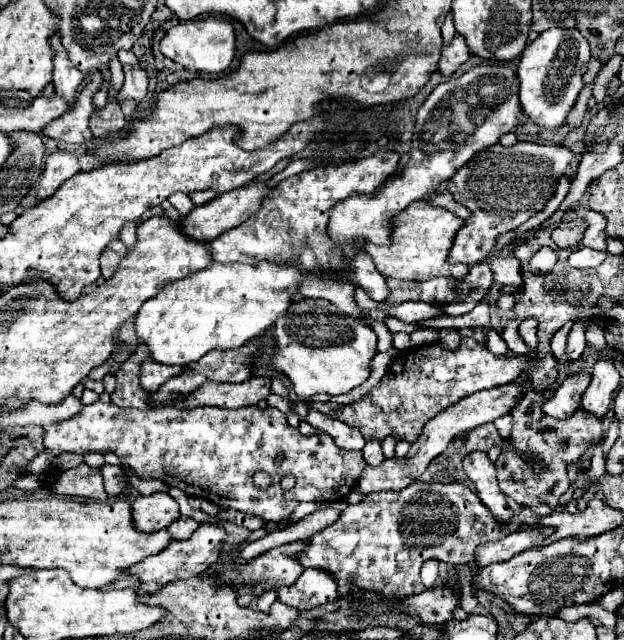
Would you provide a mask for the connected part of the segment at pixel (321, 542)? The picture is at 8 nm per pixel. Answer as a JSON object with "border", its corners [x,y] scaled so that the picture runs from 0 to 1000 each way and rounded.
{"border":[[[662,753],[662,756],[655,756],[652,763],[646,763],[646,766],[639,766],[639,769],[598,769],[598,772],[588,772],[575,788],[556,791],[556,794],[546,800],[546,806],[543,806],[543,813],[540,813],[537,819],[524,822],[518,831],[511,831],[511,834],[505,834],[502,841],[492,844],[495,853],[486,859],[486,866],[479,866],[479,875],[482,875],[482,881],[486,881],[489,888],[518,888],[518,891],[524,891],[524,894],[534,894],[534,897],[537,897],[537,906],[540,906],[540,916],[543,916],[543,928],[556,925],[556,919],[563,919],[563,916],[575,916],[575,919],[588,919],[588,922],[620,925],[620,931],[659,931],[659,928],[678,925],[678,909],[675,909],[675,903],[671,903],[671,888],[675,888],[675,881],[678,881],[684,872],[700,872],[700,875],[710,875],[710,878],[720,878],[720,881],[729,881],[729,884],[732,884],[732,881],[758,878],[761,859],[764,859],[768,850],[784,847],[784,844],[800,844],[800,841],[806,841],[806,838],[813,838],[813,834],[819,834],[819,831],[829,831],[832,825],[857,825],[857,822],[864,819],[864,813],[867,813],[867,806],[861,806],[851,794],[832,791],[832,797],[822,800],[822,806],[819,806],[816,816],[800,816],[800,813],[787,803],[787,797],[768,781],[768,775],[761,772],[761,766],[755,766],[755,763],[745,759],[745,756],[736,756],[736,753],[729,753],[729,756],[671,756],[671,753]]]}

